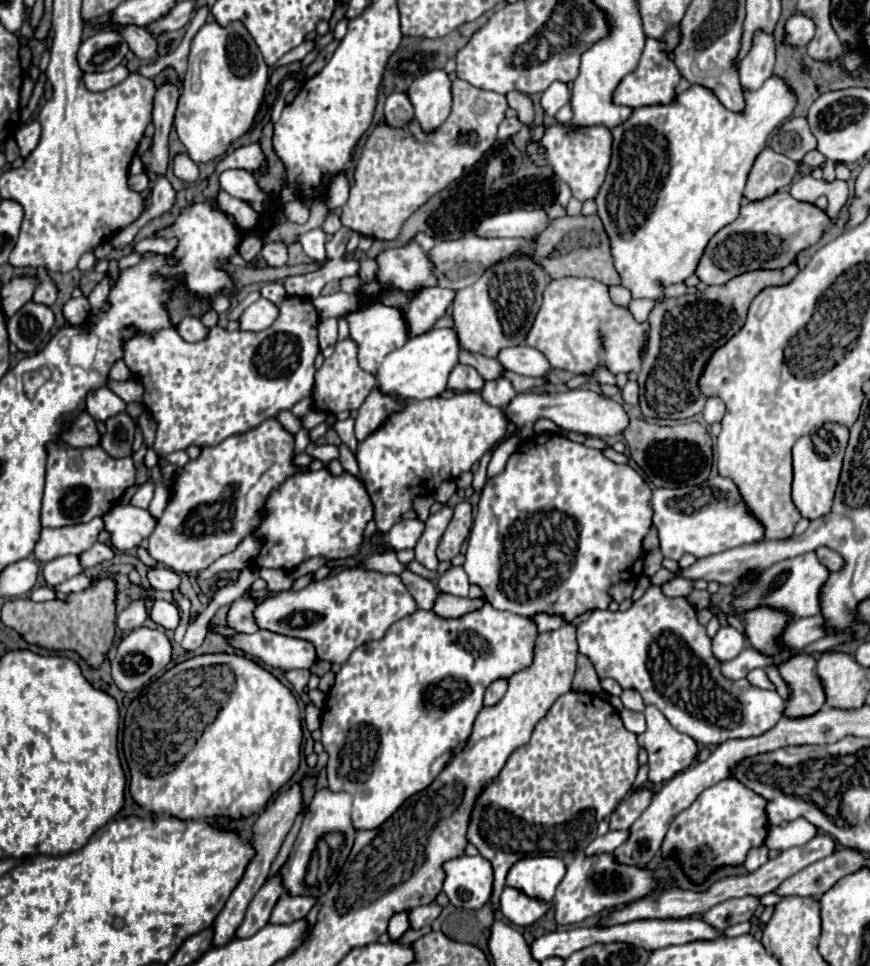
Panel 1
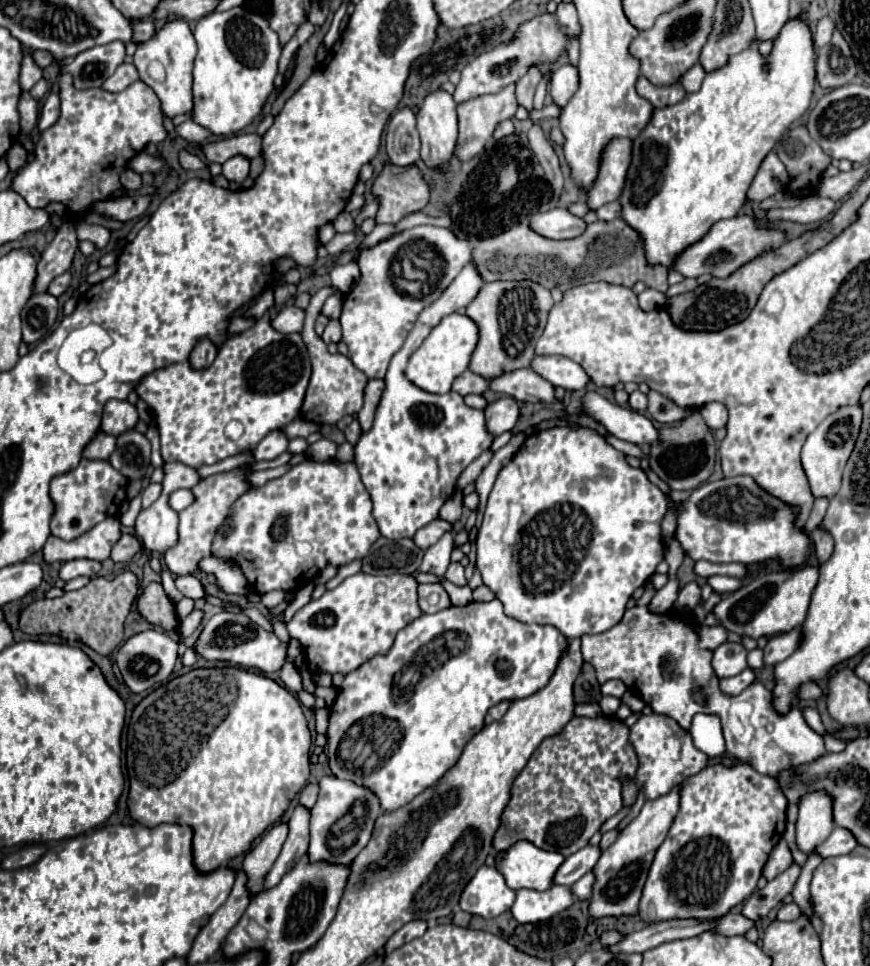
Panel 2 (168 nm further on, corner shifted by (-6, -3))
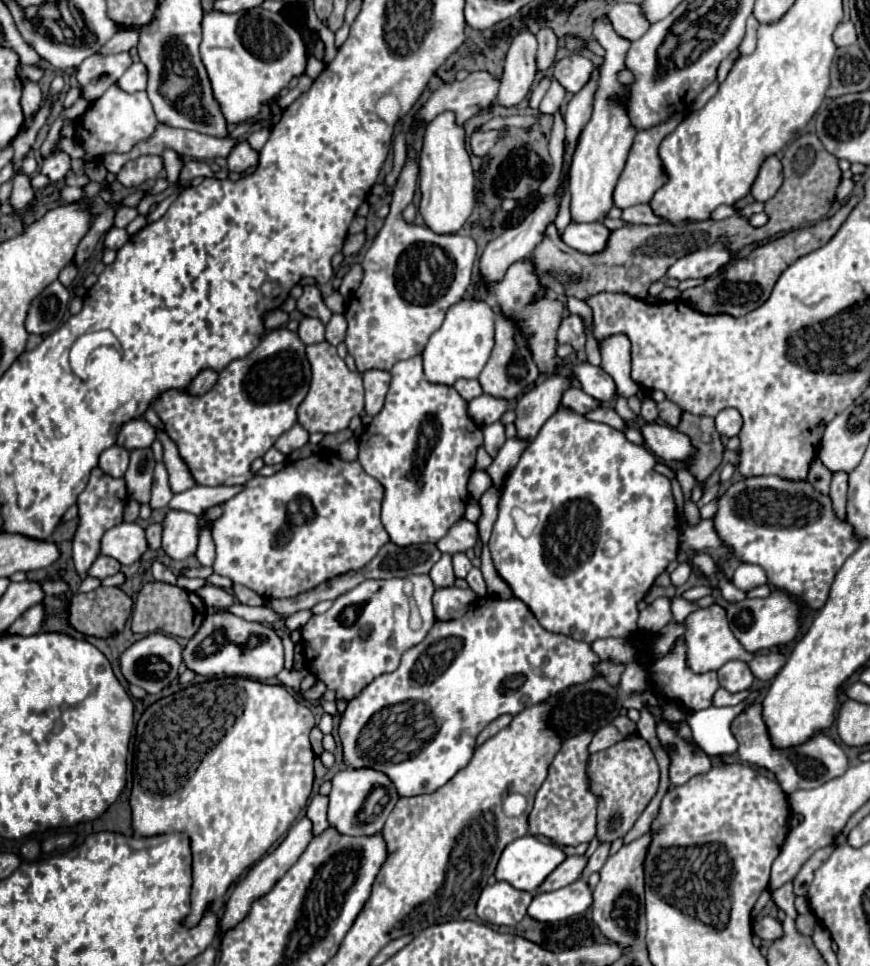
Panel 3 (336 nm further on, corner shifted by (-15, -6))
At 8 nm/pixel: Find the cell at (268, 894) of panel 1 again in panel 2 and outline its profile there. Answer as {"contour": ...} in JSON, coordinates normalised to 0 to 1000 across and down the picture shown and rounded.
{"contour":[[[340,833],[338,842],[331,850],[331,866],[324,875],[324,881],[322,881],[315,898],[306,906],[306,912],[303,912],[306,920],[315,918],[324,910],[324,906],[331,904],[338,898],[338,893],[354,881],[354,873],[356,873],[354,850],[356,850],[356,837],[352,837],[349,833]]]}

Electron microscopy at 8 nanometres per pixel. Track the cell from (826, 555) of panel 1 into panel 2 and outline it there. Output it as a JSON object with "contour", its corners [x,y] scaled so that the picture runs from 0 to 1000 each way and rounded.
{"contour":[[[940,543],[940,546],[931,552],[931,556],[933,556],[933,560],[936,560],[936,572],[938,572],[940,581],[947,583],[949,579],[954,579],[956,566],[959,566],[956,554],[954,554],[945,543]]]}

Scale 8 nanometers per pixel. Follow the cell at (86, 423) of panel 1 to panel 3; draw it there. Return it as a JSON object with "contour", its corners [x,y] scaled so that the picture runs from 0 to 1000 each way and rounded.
{"contour":[[[128,462],[123,464],[116,472],[114,472],[114,484],[123,491],[128,491],[130,495],[137,495],[144,491],[148,480],[148,468],[139,462]]]}

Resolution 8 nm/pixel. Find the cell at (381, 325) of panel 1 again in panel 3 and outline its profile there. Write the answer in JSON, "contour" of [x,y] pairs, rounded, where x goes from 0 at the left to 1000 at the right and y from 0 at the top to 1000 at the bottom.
{"contour":[[[470,153],[468,168],[463,172],[459,188],[452,197],[447,224],[443,226],[440,236],[436,238],[431,251],[426,253],[426,257],[422,259],[422,263],[415,271],[417,280],[420,280],[417,292],[415,292],[413,300],[408,302],[408,311],[406,311],[403,319],[397,321],[397,329],[401,335],[397,356],[399,356],[401,366],[408,371],[413,385],[449,383],[454,375],[482,366],[486,362],[486,358],[491,356],[491,350],[509,335],[514,321],[534,306],[534,300],[541,294],[544,273],[548,269],[548,253],[544,246],[530,244],[530,242],[502,242],[491,234],[468,232],[463,228],[461,219],[475,207],[479,182],[482,182],[479,155]]]}

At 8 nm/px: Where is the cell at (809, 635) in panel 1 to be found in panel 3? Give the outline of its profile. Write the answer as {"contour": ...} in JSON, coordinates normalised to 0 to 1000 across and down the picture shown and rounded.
{"contour":[[[886,675],[886,677],[879,677],[879,679],[868,679],[861,685],[861,689],[863,689],[863,696],[866,696],[868,702],[872,702],[872,704],[886,704],[902,689],[902,685],[905,685],[902,677]]]}

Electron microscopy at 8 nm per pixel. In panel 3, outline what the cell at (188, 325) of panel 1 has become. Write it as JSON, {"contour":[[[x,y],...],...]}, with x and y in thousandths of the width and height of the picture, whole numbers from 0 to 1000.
{"contour":[[[238,381],[224,389],[224,393],[217,398],[215,404],[220,404],[220,408],[236,408],[247,395],[249,395],[249,385]]]}

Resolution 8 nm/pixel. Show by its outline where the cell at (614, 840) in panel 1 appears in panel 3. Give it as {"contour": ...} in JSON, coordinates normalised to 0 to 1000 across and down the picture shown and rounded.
{"contour":[[[654,886],[647,892],[647,896],[643,896],[643,901],[633,903],[633,909],[629,909],[629,913],[624,913],[620,923],[643,921],[647,917],[654,917],[654,915],[668,911],[672,896],[675,896],[675,888],[672,886]]]}

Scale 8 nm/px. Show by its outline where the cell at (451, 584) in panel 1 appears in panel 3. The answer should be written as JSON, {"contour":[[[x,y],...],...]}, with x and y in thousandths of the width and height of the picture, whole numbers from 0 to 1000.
{"contour":[[[523,573],[521,576],[521,590],[525,598],[534,598],[537,592],[541,590],[541,580],[534,573]]]}

